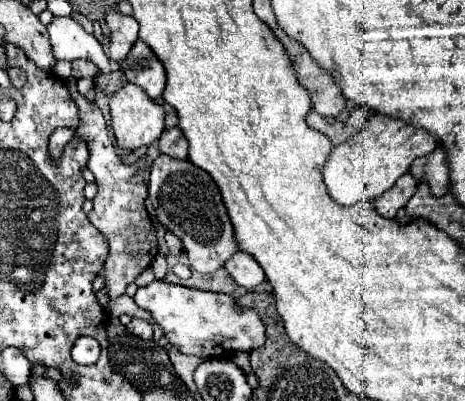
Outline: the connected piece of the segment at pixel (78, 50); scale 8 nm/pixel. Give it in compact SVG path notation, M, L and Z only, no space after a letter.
M54 16L46 28L50 34L54 58L68 60L68 62L76 58L86 58L98 64L102 74L110 72L108 56L104 54L96 36L86 32L72 16Z

